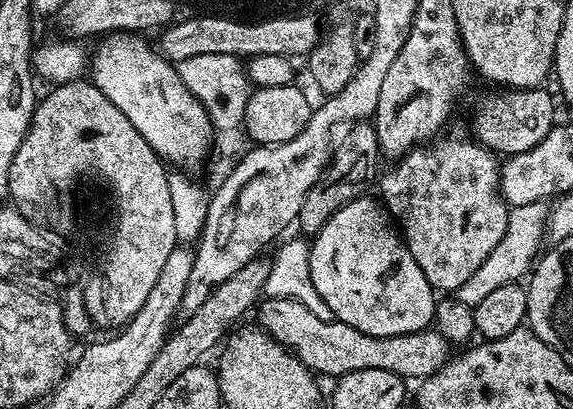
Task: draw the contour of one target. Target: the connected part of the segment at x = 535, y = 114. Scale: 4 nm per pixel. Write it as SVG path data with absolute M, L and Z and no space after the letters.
M524 87L522 89L491 89L488 95L479 99L475 107L475 120L471 127L475 130L474 138L496 156L506 157L525 153L533 149L556 126L555 103L543 87Z

